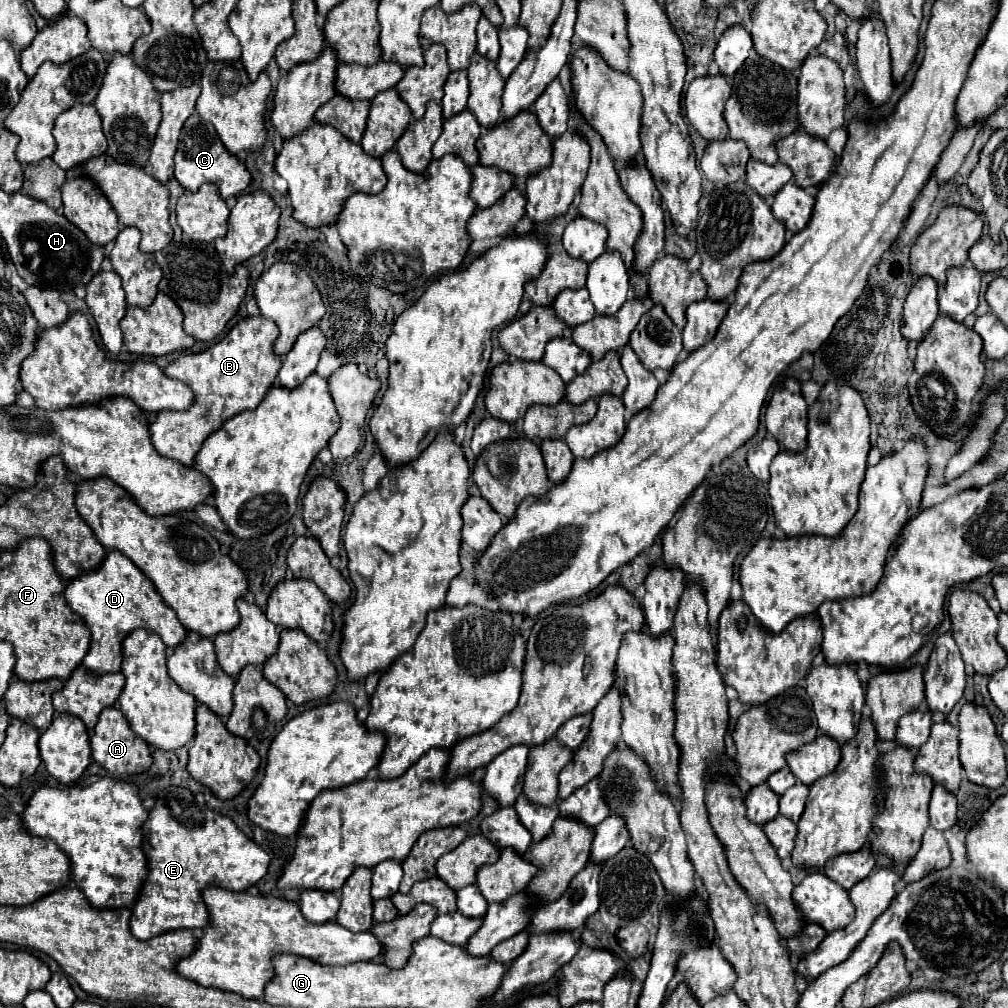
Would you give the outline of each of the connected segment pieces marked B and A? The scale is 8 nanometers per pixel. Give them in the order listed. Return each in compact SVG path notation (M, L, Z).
M260 315L248 317L236 323L230 333L210 349L202 353L186 353L174 359L164 369L164 373L186 383L194 393L194 403L186 411L160 411L156 415L156 419L148 425L154 449L162 457L190 467L210 433L214 433L226 419L234 417L236 413L258 407L280 369L280 359L272 349L276 337L278 327L274 321Z
M110 707L102 711L98 725L94 727L94 735L90 739L92 745L92 757L96 763L100 763L106 771L110 771L114 777L128 777L128 775L138 775L144 773L152 765L152 753L148 749L148 743L142 741L128 725L124 715L116 709Z

